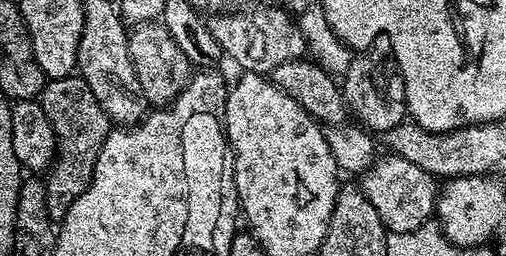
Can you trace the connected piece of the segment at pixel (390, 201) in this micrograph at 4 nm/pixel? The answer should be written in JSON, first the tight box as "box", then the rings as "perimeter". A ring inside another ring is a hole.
{"box":[362,155,441,234],"perimeter":[[[394,155],[386,156],[380,156],[375,164],[362,174],[363,194],[367,196],[369,203],[373,203],[377,215],[381,215],[381,223],[388,234],[412,233],[436,216],[437,202],[441,196],[440,186],[434,176],[417,167],[417,164]]]}

